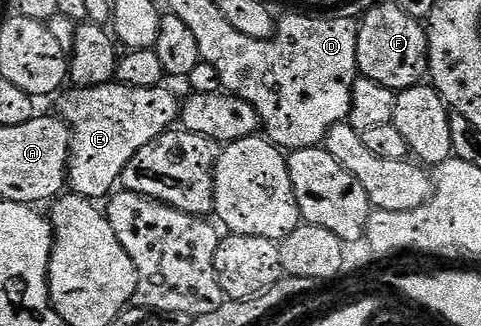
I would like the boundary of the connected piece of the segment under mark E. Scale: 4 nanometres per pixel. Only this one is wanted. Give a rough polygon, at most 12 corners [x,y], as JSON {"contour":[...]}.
{"contour":[[73,86],[67,184],[94,202],[178,123],[169,86]]}

